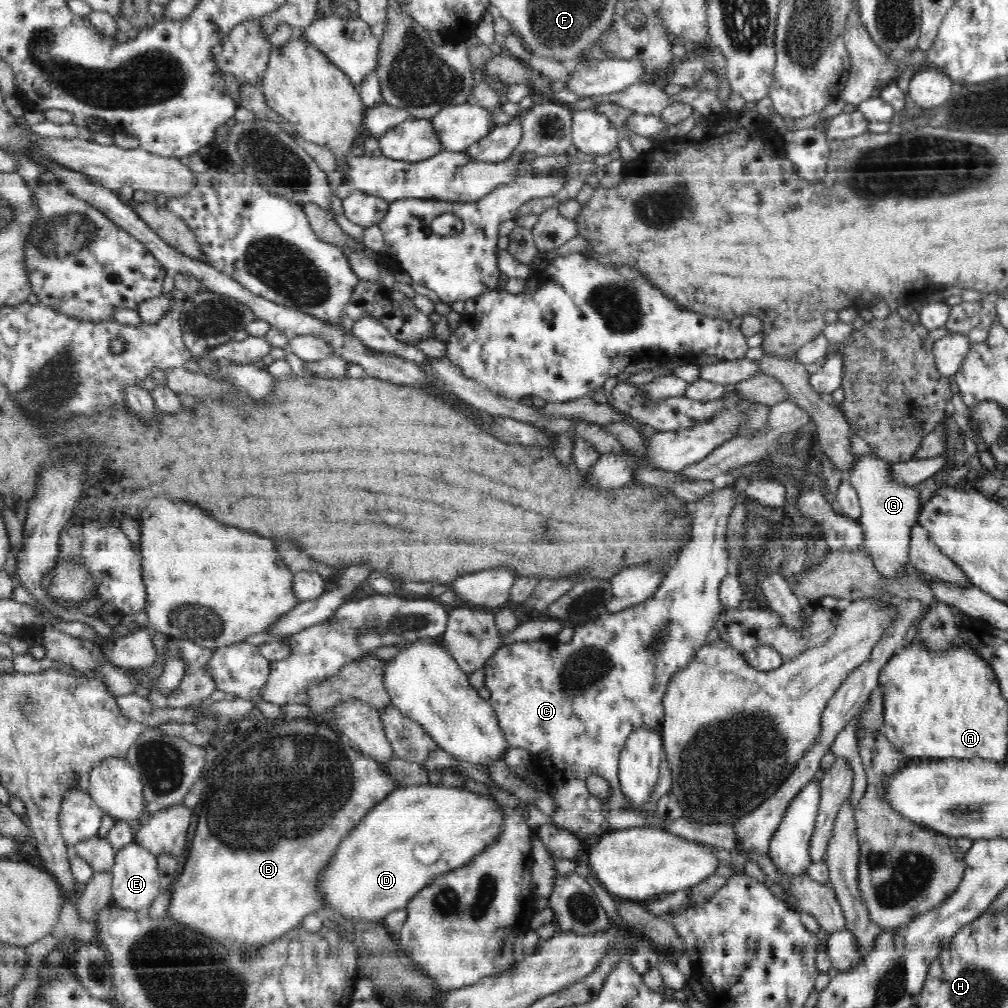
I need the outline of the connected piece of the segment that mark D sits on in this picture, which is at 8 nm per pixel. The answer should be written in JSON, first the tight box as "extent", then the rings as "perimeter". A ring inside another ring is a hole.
{"extent":[324,784,503,922],"perimeter":[[[438,784],[400,787],[400,792],[396,792],[396,796],[388,795],[383,802],[380,802],[380,808],[376,808],[376,812],[372,812],[372,816],[368,816],[368,820],[364,820],[364,824],[358,824],[358,826],[352,828],[352,840],[348,840],[348,844],[344,844],[344,848],[340,848],[340,860],[336,860],[336,864],[332,864],[332,872],[328,872],[328,892],[332,892],[332,900],[328,900],[328,904],[325,904],[324,896],[324,908],[330,906],[340,912],[343,917],[351,920],[366,919],[381,922],[382,918],[389,912],[406,908],[413,896],[426,888],[430,882],[443,876],[444,872],[456,871],[475,860],[476,856],[482,854],[494,840],[500,839],[502,832],[503,809],[492,796],[486,797],[468,791],[464,787],[449,787]]]}

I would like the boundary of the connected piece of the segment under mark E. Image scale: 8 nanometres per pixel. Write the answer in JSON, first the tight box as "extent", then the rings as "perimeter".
{"extent":[110,842,161,910],"perimeter":[[[130,842],[116,852],[110,873],[112,873],[111,893],[113,894],[113,902],[121,909],[145,910],[161,893],[156,856],[136,842]]]}

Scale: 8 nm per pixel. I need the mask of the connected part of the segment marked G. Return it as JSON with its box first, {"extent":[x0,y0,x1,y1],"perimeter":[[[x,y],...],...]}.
{"extent":[845,453,920,580],"perimeter":[[[876,453],[856,457],[852,470],[845,475],[848,484],[858,493],[862,514],[860,529],[864,537],[864,551],[873,560],[873,568],[885,580],[900,580],[909,560],[911,529],[918,524],[920,492],[915,486],[899,485],[893,476],[893,466]]]}

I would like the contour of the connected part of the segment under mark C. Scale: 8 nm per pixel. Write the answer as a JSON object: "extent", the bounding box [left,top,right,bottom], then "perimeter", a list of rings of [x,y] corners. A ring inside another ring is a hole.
{"extent":[483,486,738,840],"perimeter":[[[734,486],[716,488],[700,502],[696,501],[696,512],[700,512],[700,524],[696,524],[696,544],[684,552],[680,568],[676,568],[672,576],[666,576],[648,600],[623,612],[607,612],[588,624],[576,626],[570,642],[560,642],[555,638],[514,642],[498,649],[486,661],[483,669],[485,686],[491,694],[488,701],[504,733],[505,742],[511,748],[522,748],[528,752],[533,772],[543,778],[555,802],[552,822],[564,831],[575,832],[580,840],[598,837],[608,830],[606,812],[634,808],[631,800],[620,791],[620,753],[636,728],[661,726],[665,717],[663,696],[668,682],[676,672],[686,668],[686,664],[690,664],[696,652],[706,644],[708,632],[715,627],[716,619],[722,613],[719,589],[730,570],[723,534],[737,504],[738,491]],[[590,775],[602,776],[610,782],[612,794],[608,802],[602,802],[588,790],[587,778]]]}

